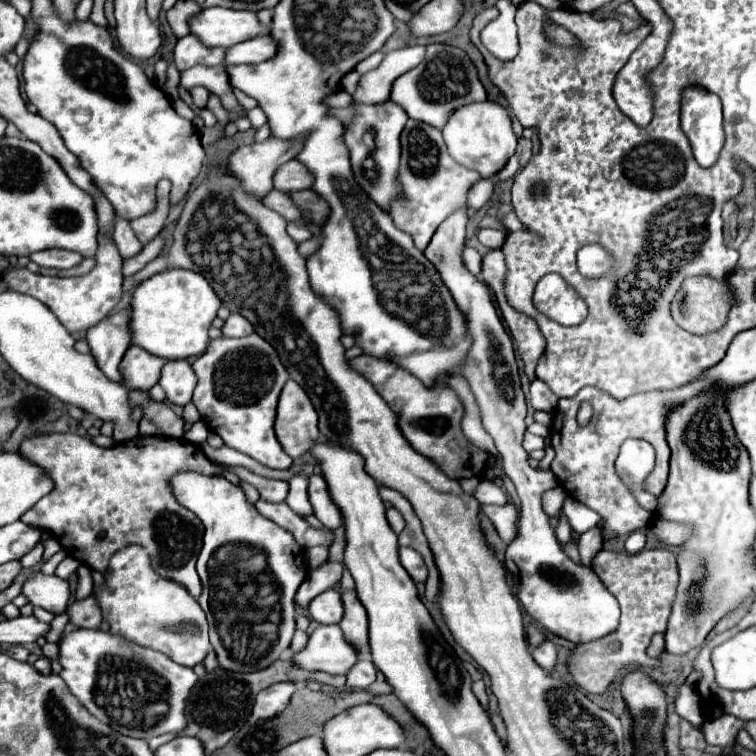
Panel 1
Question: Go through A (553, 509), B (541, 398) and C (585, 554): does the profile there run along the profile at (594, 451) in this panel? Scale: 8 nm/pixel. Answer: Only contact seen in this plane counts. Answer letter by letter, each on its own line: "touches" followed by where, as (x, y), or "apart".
A: touches (563, 488)
B: touches (556, 406)
C: touches (602, 534)

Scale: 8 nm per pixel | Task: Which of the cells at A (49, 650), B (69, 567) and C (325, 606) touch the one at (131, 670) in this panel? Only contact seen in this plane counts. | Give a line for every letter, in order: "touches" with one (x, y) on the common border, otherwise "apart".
A: touches (59, 658)
B: apart
C: apart

